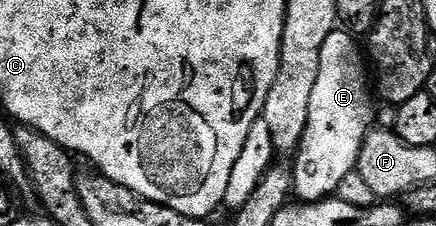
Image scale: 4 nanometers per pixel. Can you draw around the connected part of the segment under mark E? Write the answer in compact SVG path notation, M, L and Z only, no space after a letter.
M337 27L330 35L326 35L326 43L322 43L322 51L318 55L318 79L314 82L314 91L310 95L310 119L300 140L300 148L294 154L296 165L291 166L295 196L304 203L320 201L323 197L335 194L338 183L342 183L342 179L346 179L346 175L350 175L356 169L356 160L360 157L362 143L374 125L370 69L366 64L361 42L359 45L356 41L359 40L347 29Z

